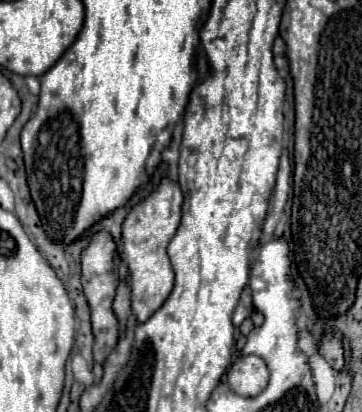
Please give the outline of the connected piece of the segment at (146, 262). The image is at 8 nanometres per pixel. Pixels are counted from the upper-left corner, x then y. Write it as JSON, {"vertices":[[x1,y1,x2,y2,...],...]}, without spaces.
{"vertices":[[169,173,161,183,139,201,123,221,123,255,129,267,129,285,131,285,131,309,139,323,147,321,169,297,173,291,173,269,167,257,167,245,175,235,181,221,183,191,179,181,173,181]]}

